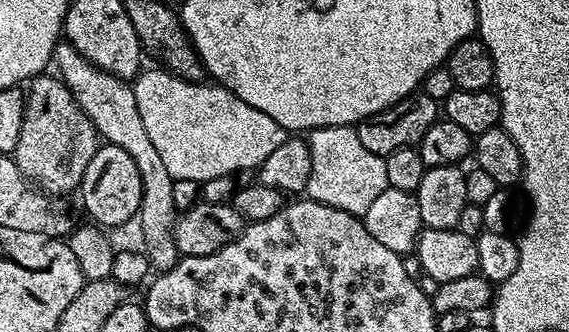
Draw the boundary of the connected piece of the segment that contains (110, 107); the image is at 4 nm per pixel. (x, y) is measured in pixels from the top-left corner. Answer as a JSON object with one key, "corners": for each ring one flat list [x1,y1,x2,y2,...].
{"corners":[[67,40,57,42,52,62,60,69,57,70,59,78,68,85,82,112,90,116,97,135,107,145,122,148,122,152,130,152,130,160,134,160,134,165,138,167,138,176,142,176,142,204,138,223,140,222,140,234,144,237,143,249,153,271,163,272,170,269,181,257,176,247,178,211,174,204,174,180,170,172,166,172,166,163,162,161,162,156,158,156,146,127,142,125,138,100,134,100,131,85,125,79,116,78,86,60,86,56,79,54]]}

